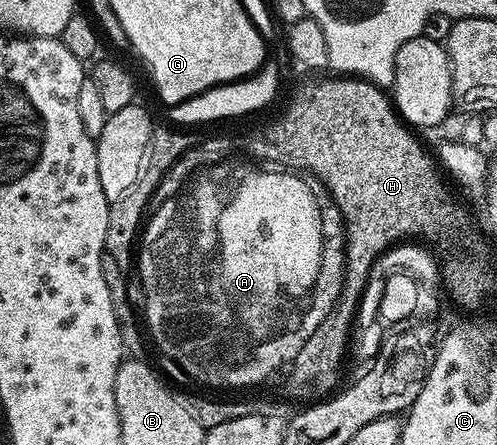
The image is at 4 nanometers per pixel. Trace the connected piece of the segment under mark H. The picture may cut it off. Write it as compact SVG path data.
M333 77L337 79L325 79L322 81L322 83L317 83L314 85L313 88L310 89L309 92L306 93L306 95L301 95L298 97L297 100L294 101L293 104L290 105L289 108L286 109L285 112L282 113L281 116L274 118L272 120L274 124L273 128L273 139L276 139L278 144L281 144L281 148L284 148L284 151L288 152L288 160L292 161L293 163L297 162L299 166L298 168L304 169L312 178L318 179L319 182L321 182L322 185L324 185L327 190L329 190L329 195L333 200L335 201L335 205L339 205L339 213L342 215L343 218L345 218L345 280L343 281L343 289L342 289L342 297L340 298L340 306L337 309L337 312L334 312L333 316L330 319L327 319L325 321L324 326L321 326L320 331L317 331L316 336L314 338L311 338L309 343L305 344L304 351L301 351L300 358L297 359L297 366L296 366L296 372L292 373L288 378L284 380L283 385L286 386L291 392L291 396L289 397L290 400L293 401L299 401L300 399L307 399L305 401L318 401L323 400L326 397L329 397L334 394L338 390L339 385L337 385L337 382L341 379L341 362L345 359L345 353L347 357L347 352L350 350L351 347L351 336L354 334L354 328L357 321L357 309L360 305L361 298L364 295L364 289L365 286L368 283L368 279L371 277L371 271L372 266L375 265L376 261L382 254L384 254L385 251L388 251L390 247L395 247L397 244L400 244L402 241L424 241L426 244L429 243L438 243L439 246L442 247L443 250L449 251L452 249L452 247L477 247L481 243L481 235L479 232L477 232L477 227L475 224L473 224L473 219L471 216L469 216L469 211L467 208L464 207L463 204L460 203L459 200L456 199L455 196L453 196L454 188L451 186L450 180L446 178L446 176L443 174L442 168L439 166L438 160L435 158L434 152L432 150L428 151L427 148L424 147L423 144L420 143L419 140L416 139L414 128L410 127L408 123L405 122L404 119L401 118L400 115L397 114L397 108L393 106L390 96L386 94L382 88L378 87L375 83L370 83L360 77Z

